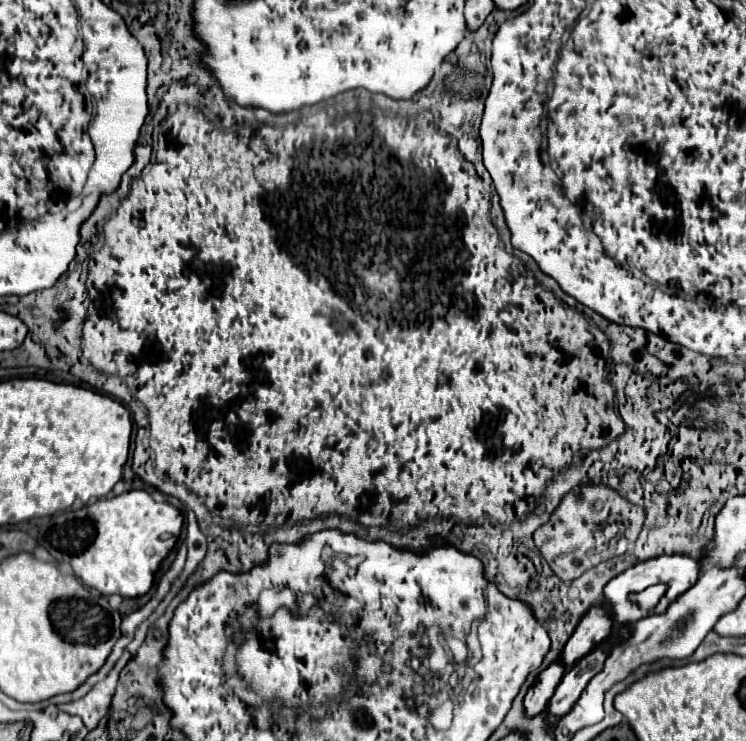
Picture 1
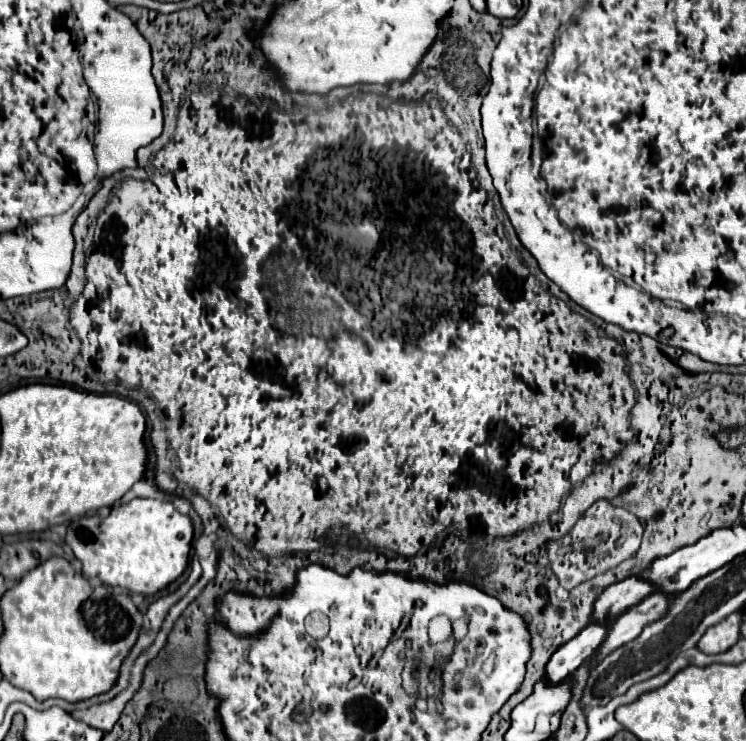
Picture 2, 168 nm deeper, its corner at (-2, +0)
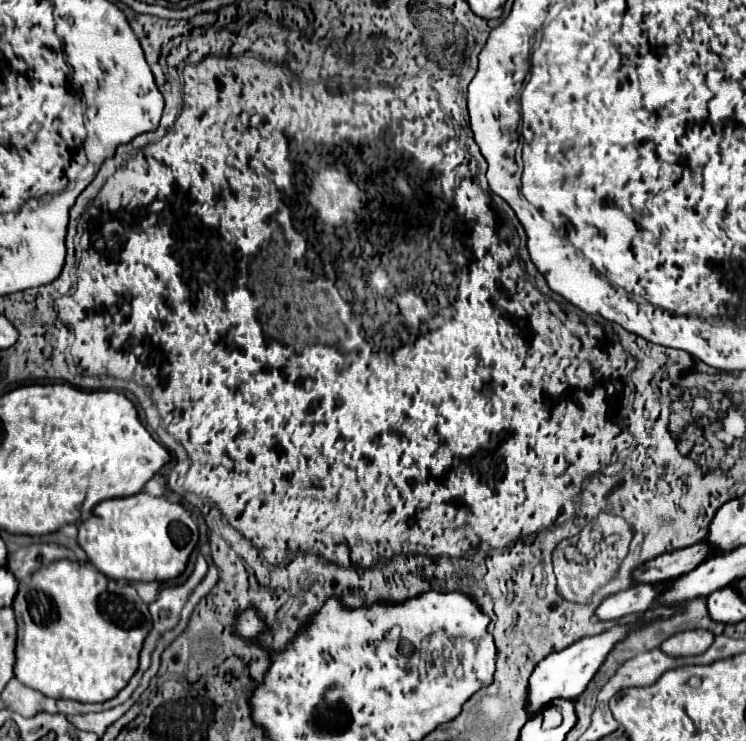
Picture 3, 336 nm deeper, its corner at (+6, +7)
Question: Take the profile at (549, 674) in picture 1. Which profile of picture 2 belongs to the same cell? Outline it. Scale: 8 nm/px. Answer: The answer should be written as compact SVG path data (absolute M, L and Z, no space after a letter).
M590 624L580 634L576 634L572 640L562 644L556 654L546 664L546 682L548 684L560 684L564 682L586 658L590 658L604 640L604 632L608 626L602 624Z

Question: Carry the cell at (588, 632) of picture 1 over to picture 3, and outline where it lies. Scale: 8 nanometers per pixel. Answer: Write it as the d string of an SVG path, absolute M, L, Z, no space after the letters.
M706 541L696 543L688 549L678 549L674 553L660 555L660 557L648 561L646 565L642 565L640 569L636 569L634 581L636 583L640 583L640 581L670 581L670 579L682 577L684 573L696 569L696 565L700 565L710 555L712 555L712 549Z

